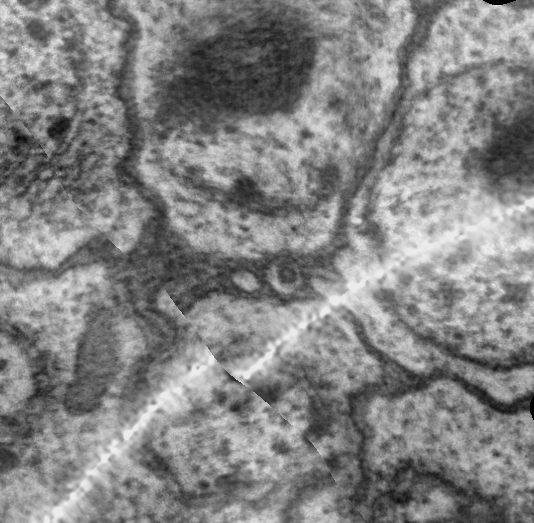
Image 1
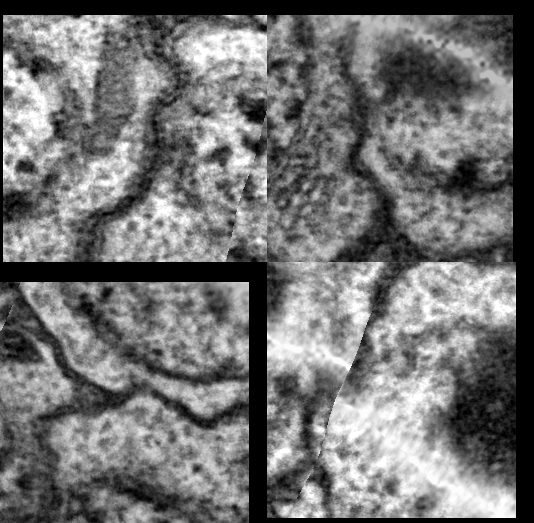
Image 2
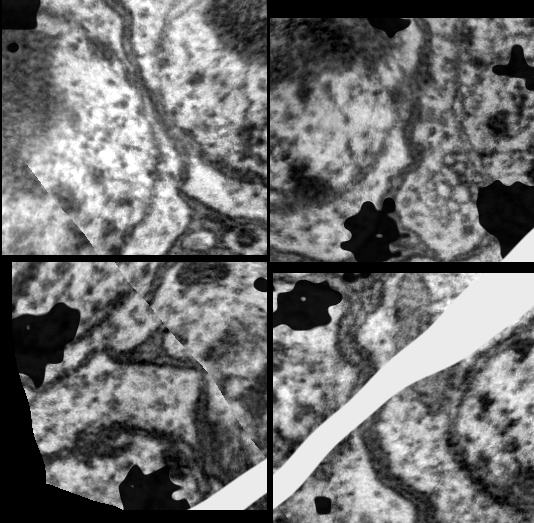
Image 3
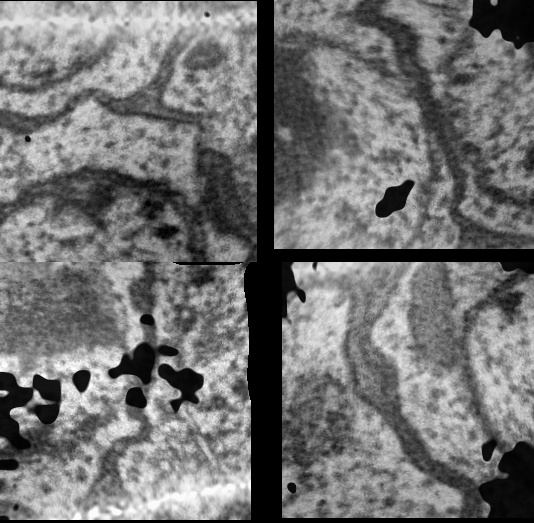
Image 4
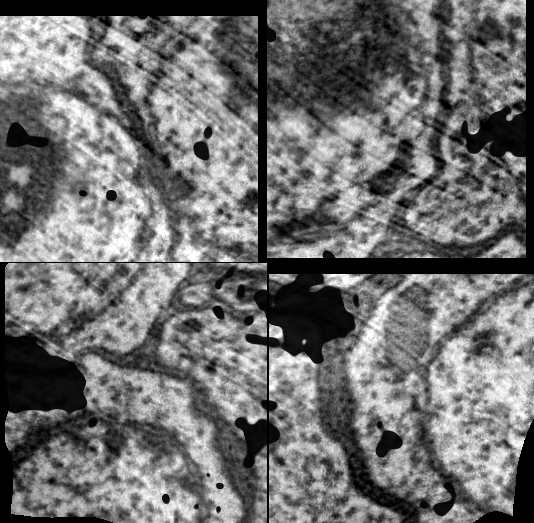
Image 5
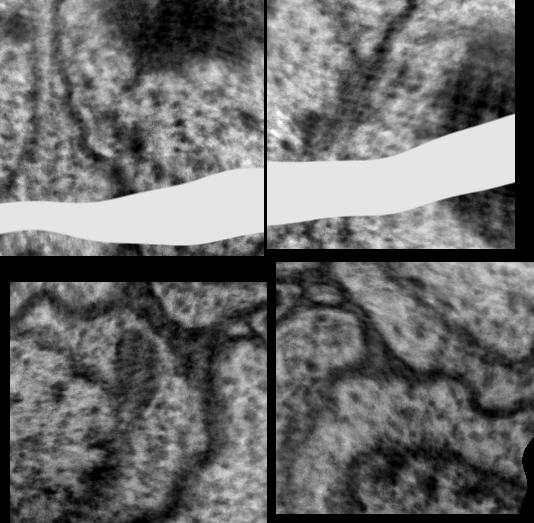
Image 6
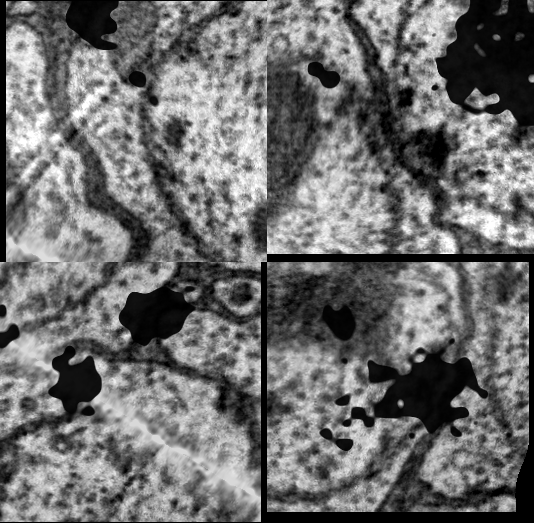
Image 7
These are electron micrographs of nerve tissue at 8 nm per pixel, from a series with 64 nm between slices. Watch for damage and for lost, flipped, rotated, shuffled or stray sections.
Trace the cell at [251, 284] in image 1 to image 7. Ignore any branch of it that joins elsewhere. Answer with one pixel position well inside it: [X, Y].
[23, 6]

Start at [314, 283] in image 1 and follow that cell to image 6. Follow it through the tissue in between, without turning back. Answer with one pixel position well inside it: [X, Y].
[321, 293]

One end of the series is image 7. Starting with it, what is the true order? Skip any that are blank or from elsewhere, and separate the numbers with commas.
7, 6, 5, 4, 3, 2, 1

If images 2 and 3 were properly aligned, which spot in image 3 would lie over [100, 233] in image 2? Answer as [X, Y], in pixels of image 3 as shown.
[429, 512]

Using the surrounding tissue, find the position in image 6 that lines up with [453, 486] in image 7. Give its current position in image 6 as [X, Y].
[80, 250]

